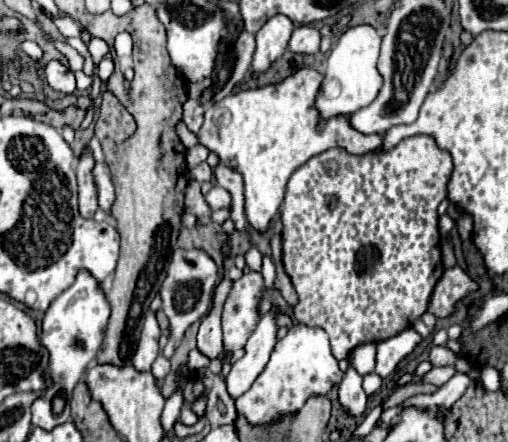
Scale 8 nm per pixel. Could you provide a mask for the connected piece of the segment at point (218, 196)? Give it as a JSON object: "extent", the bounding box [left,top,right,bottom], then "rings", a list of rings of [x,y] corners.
{"extent":[206,185,232,209],"rings":[[[214,185],[212,191],[206,195],[206,203],[208,203],[212,209],[230,207],[230,201],[232,201],[230,193],[228,193],[224,187],[220,187],[220,185]]]}

